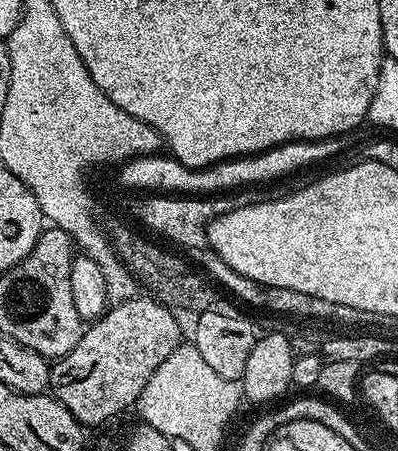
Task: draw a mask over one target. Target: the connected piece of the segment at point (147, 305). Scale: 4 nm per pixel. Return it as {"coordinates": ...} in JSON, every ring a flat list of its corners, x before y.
{"coordinates":[[135,296,115,301,101,318,89,323,80,336,80,344,72,348,63,358,57,359,50,368,50,390,53,397,83,428,102,426,114,418,126,406,126,398,136,400,144,392,148,380,168,360,168,356,183,341,182,330,178,327,179,315,166,303,153,296]]}

